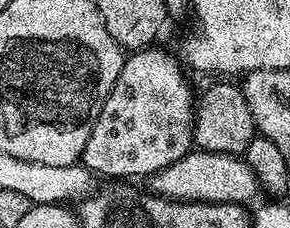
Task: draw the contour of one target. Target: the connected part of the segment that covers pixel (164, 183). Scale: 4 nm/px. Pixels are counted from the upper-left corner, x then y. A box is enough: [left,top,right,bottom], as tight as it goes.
[150,151,261,204]

